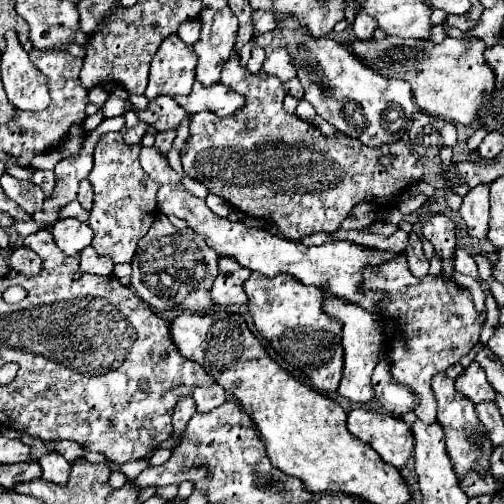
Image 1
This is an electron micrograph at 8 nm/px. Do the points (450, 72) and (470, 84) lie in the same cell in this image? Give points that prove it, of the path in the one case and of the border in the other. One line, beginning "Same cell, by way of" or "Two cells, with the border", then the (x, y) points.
Same cell, by way of (460, 74)

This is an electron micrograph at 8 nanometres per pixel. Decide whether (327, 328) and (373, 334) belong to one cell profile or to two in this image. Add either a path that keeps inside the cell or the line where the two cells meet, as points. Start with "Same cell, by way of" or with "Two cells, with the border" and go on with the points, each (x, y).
Two cells, with the border (319, 288), (322, 293), (323, 311), (329, 317), (339, 321), (340, 326), (342, 326), (343, 366), (341, 382), (337, 390)

